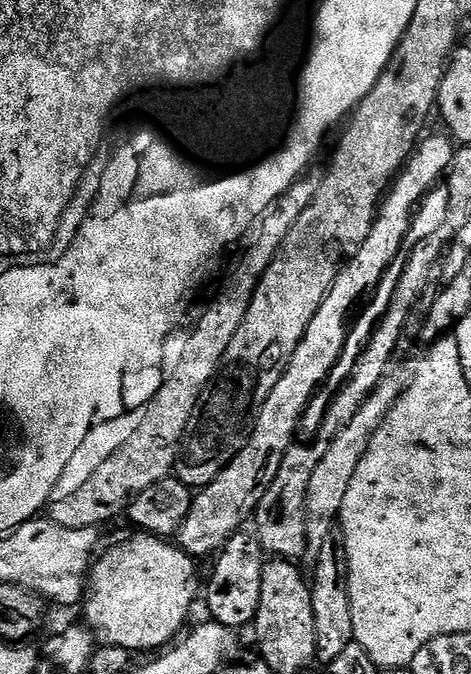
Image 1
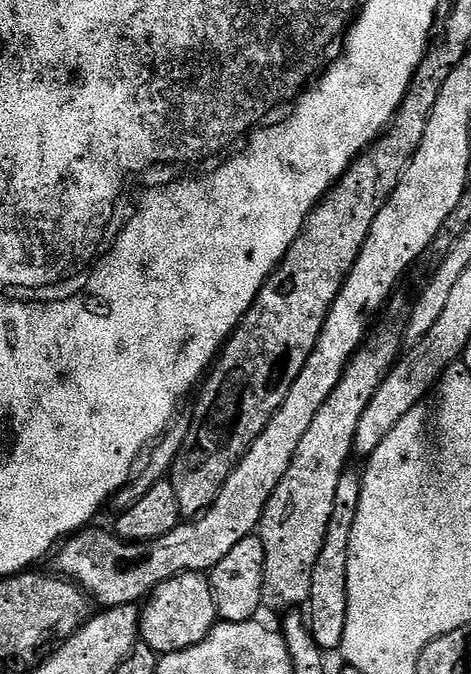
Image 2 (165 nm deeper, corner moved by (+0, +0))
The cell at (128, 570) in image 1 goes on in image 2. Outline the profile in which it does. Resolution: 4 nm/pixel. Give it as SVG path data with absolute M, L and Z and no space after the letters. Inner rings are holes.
M184 572L160 583L147 597L140 613L140 635L143 643L164 655L197 645L217 620L211 581L203 573Z

